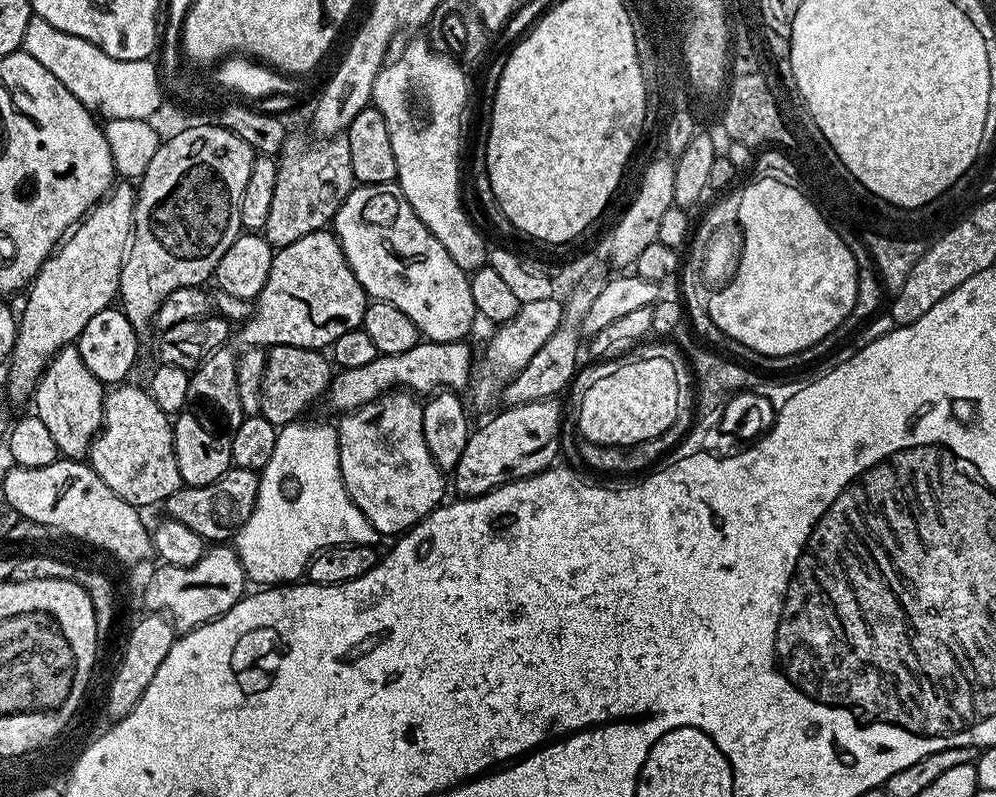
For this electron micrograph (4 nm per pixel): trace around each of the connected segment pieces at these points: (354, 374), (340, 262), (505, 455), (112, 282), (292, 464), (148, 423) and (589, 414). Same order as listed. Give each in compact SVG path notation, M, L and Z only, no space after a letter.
M455 340L445 344L421 342L402 354L394 354L393 356L379 355L374 362L370 362L370 366L358 366L357 368L345 368L337 371L333 375L332 383L328 386L326 400L329 400L337 408L337 413L347 414L354 411L355 408L360 408L366 402L378 398L383 392L407 390L413 394L421 394L420 392L431 394L441 390L464 390L469 387L473 376L474 356L472 360L472 348L468 345L468 342L464 340Z
M328 230L306 234L306 238L298 238L298 242L290 242L290 246L279 249L273 255L266 286L262 286L259 296L254 301L252 317L243 321L241 328L244 329L240 332L241 345L289 344L299 348L324 350L339 336L346 334L346 330L354 330L363 325L369 303L370 297L358 282L354 270L350 270L344 257L344 250L335 235Z
M559 399L535 400L525 404L514 404L505 407L505 412L492 416L480 429L473 431L466 442L466 450L462 450L462 458L458 458L458 466L454 470L456 488L461 497L485 496L491 488L509 484L522 478L530 478L539 472L553 467L557 463L556 455L560 452L560 403Z
M128 182L117 183L60 241L56 251L30 281L28 301L24 304L24 313L19 313L17 338L6 365L6 396L13 405L24 404L27 400L29 403L36 382L52 357L60 349L75 345L94 314L102 314L102 310L113 307L120 291L124 259L128 257L132 242L135 209L136 188Z
M285 424L276 433L274 454L259 473L258 502L247 522L238 529L234 547L244 567L245 577L256 586L287 586L307 573L308 563L323 548L336 544L375 545L378 534L350 498L340 473L340 438L328 424Z
M125 382L113 387L104 397L104 423L96 439L92 441L86 457L87 463L126 502L134 507L147 510L151 504L163 505L170 494L174 494L182 487L182 481L178 474L178 462L174 454L174 438L172 437L173 421L162 410L158 410L158 402L143 387L135 388L132 382Z
M640 356L637 360L632 359L625 359L609 367L612 369L605 376L598 377L581 394L576 424L580 427L579 435L583 439L602 446L630 446L634 442L646 442L646 438L658 438L658 434L662 434L662 430L670 430L678 418L678 390L682 377L675 362L668 356Z

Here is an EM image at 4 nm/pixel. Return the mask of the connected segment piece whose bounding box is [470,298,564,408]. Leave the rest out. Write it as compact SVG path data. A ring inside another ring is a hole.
M542 298L542 302L521 303L518 314L513 320L499 325L495 329L492 341L484 352L484 357L479 357L478 371L470 384L472 400L480 408L488 408L492 404L492 395L499 393L511 380L524 369L526 362L546 346L546 338L558 330L564 317L564 306L559 299Z

